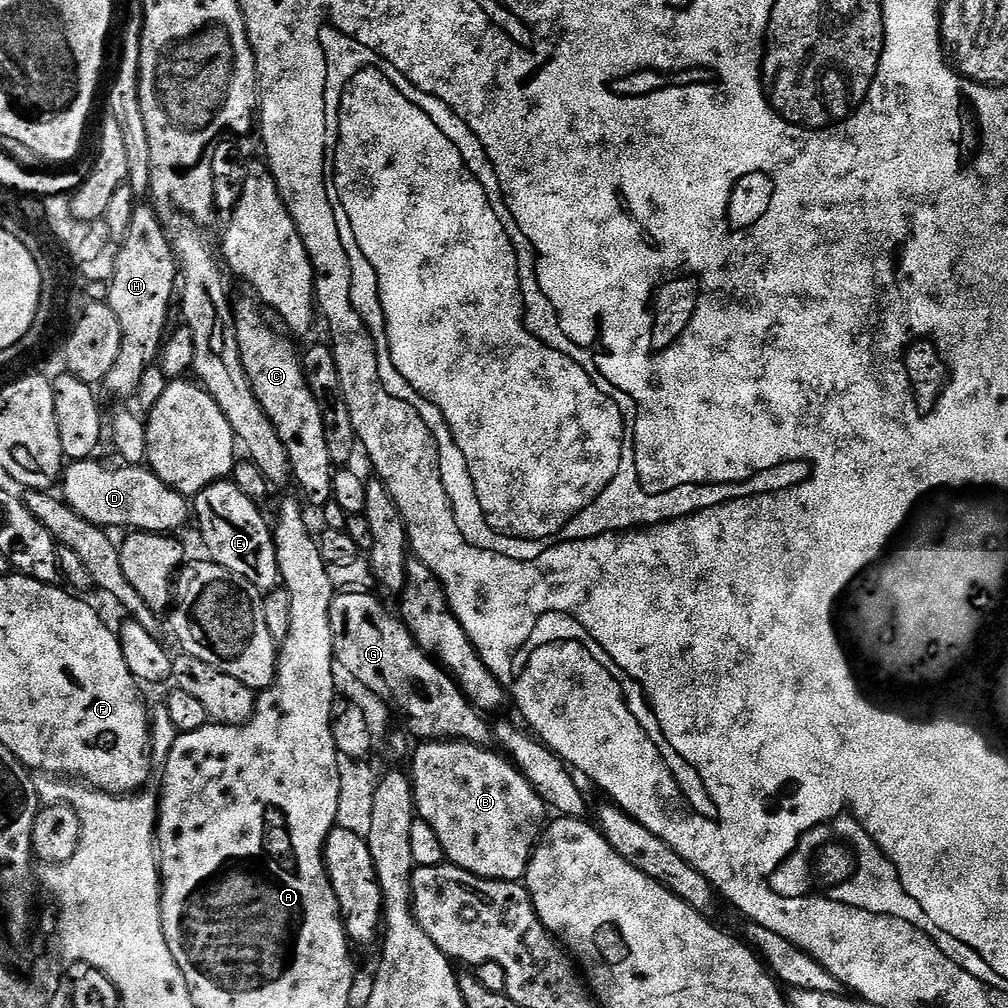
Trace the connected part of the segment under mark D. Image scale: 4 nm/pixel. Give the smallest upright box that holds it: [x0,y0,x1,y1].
[62,459,190,533]

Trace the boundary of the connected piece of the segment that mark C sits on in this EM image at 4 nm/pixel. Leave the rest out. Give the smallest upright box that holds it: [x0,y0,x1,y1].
[234,299,334,510]

